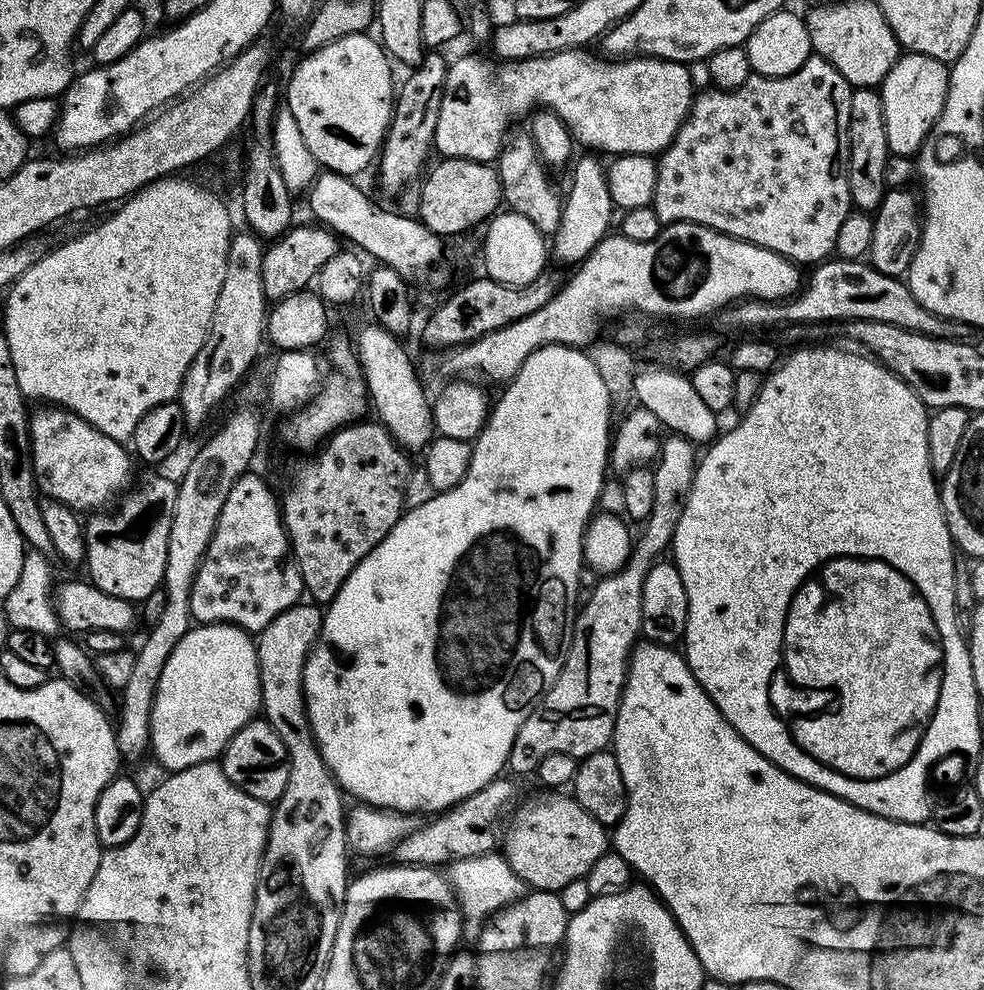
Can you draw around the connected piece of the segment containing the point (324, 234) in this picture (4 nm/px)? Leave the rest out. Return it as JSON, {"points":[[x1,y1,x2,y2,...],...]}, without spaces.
{"points":[[317,225,298,226,288,229,265,249,262,262,262,286,264,297,269,303,273,304,305,291,317,279,324,264,340,250,339,239,329,229]]}

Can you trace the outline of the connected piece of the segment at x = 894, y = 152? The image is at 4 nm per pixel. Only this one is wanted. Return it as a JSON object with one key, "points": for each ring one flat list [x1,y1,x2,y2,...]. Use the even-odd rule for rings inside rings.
{"points":[[905,51,894,62,890,74,879,86,880,101,882,102,882,114,886,122,886,142,892,156,915,157,924,144,924,139,930,134,936,120,942,114,942,106,946,106,946,94,948,93,949,65,938,62,938,58,926,58,926,54]]}

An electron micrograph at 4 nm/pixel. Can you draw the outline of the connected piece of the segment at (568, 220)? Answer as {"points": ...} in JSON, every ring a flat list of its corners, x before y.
{"points":[[584,155,588,156,582,157,580,161,577,159,571,165,572,185,568,188,568,196,566,192,563,197,558,230,550,240,551,255,555,259,557,256,564,264,572,264,571,266,579,265,609,235,611,228,608,227,612,224,612,212,614,213,605,165,600,165,595,155]]}

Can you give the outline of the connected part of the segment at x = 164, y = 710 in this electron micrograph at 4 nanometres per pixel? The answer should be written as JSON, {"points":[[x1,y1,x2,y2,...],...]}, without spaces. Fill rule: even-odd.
{"points":[[233,624,192,626,166,660,153,698,150,752,169,773,181,772,207,760,215,761,224,747,261,711,260,667,256,640]]}

